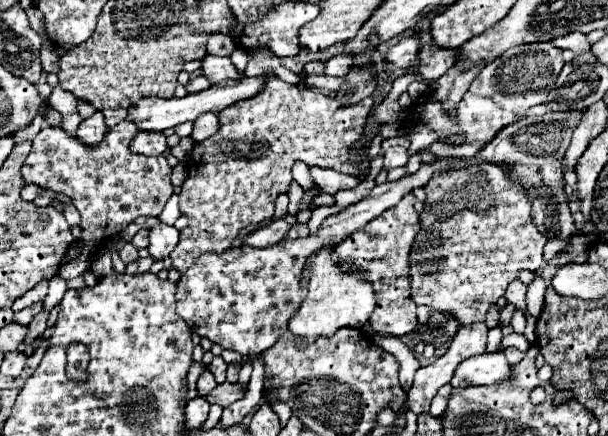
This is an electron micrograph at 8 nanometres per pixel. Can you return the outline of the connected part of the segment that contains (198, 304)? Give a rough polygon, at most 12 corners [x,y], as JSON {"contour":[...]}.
{"contour":[[458,160],[376,184],[318,232],[202,254],[176,314],[248,356],[288,330],[310,254],[336,246]]}

